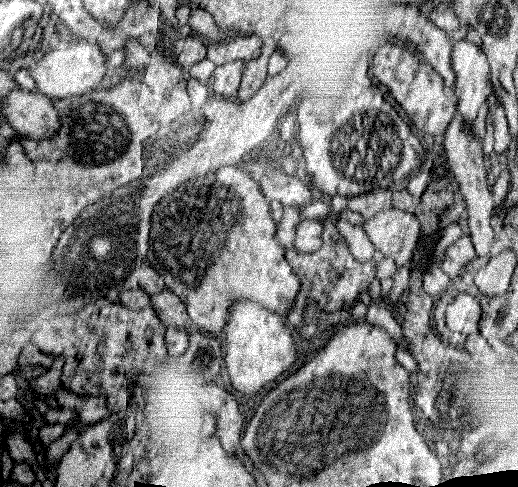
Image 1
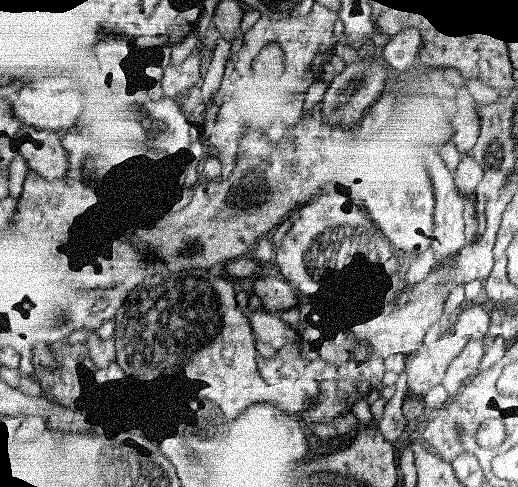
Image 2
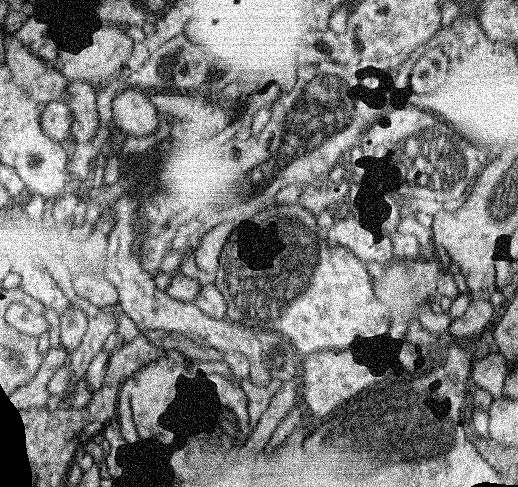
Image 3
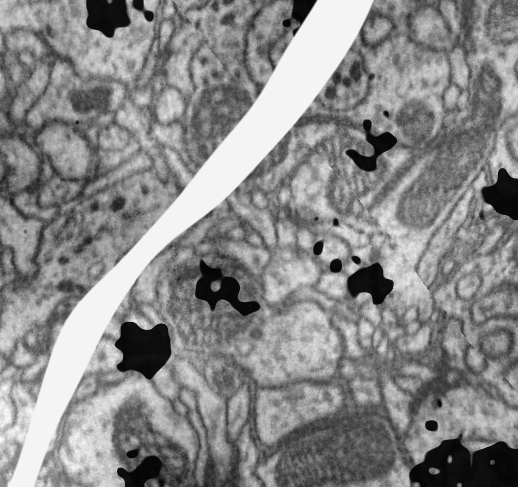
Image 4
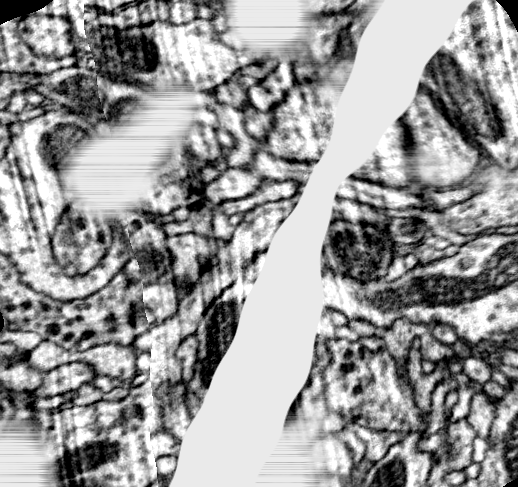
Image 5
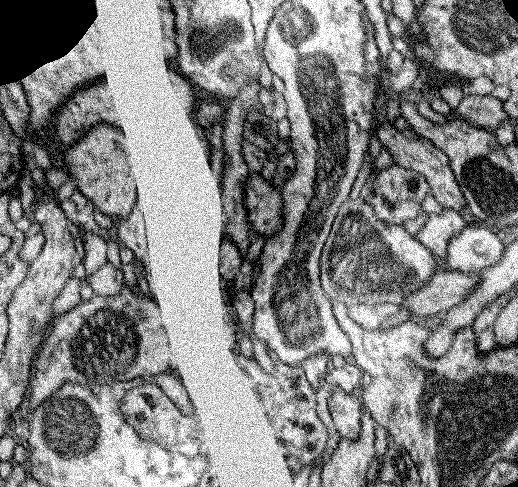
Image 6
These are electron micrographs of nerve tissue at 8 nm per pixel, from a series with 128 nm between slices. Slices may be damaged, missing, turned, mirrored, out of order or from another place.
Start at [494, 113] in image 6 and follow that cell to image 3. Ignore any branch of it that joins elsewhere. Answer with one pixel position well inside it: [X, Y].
[72, 328]

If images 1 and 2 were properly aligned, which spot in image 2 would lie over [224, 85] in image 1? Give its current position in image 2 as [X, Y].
[211, 176]

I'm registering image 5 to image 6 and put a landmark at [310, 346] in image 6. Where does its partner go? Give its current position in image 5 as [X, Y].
[149, 288]

